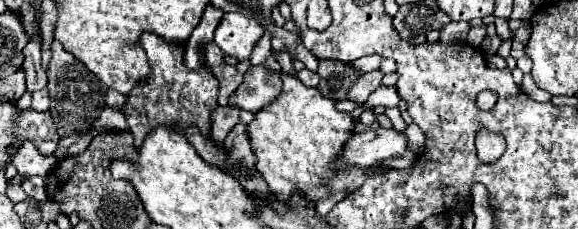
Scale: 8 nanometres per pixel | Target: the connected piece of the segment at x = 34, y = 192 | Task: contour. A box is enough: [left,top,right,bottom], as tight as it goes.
[22,182,48,202]

